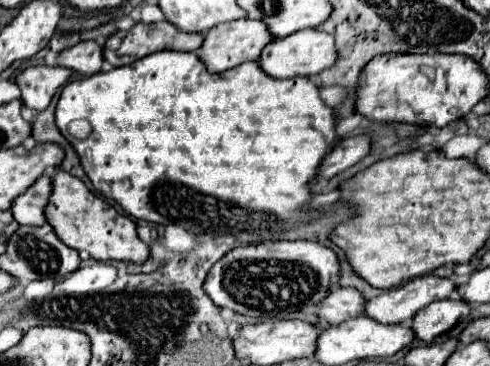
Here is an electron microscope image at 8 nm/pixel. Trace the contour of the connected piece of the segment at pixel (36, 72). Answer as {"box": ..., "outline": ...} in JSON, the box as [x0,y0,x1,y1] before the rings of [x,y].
{"box":[17,66,71,110],"outline":[[[31,66],[17,76],[21,88],[23,104],[33,110],[45,110],[51,104],[51,98],[59,88],[71,78],[69,68],[51,68],[51,66]]]}

